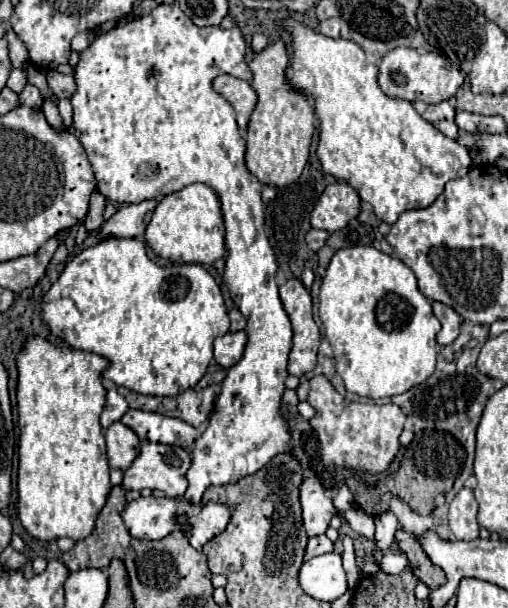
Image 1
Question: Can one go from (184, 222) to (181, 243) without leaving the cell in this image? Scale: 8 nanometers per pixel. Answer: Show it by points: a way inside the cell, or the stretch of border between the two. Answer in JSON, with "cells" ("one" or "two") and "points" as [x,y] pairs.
{"cells":"one","points":[[190,231]]}

